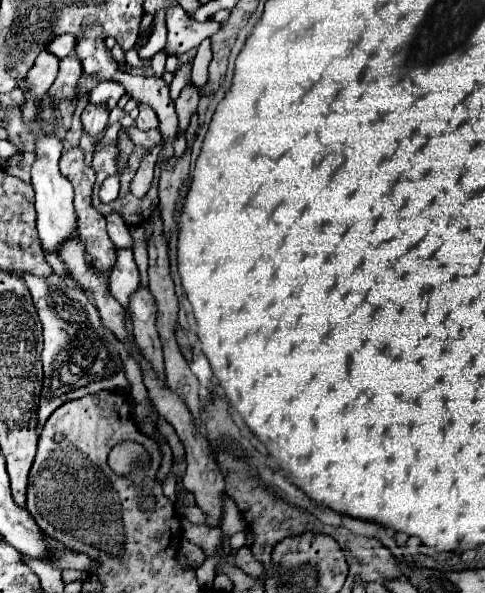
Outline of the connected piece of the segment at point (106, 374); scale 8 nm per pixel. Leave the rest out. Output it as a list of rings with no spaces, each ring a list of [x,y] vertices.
[[[25,272],[23,280],[31,292],[43,326],[43,388],[37,406],[39,428],[43,428],[47,418],[69,400],[77,400],[85,394],[101,390],[129,394],[131,384],[125,376],[121,356],[117,348],[113,348],[113,336],[109,330],[105,330],[99,312],[91,304],[89,296],[77,288],[69,288],[55,272],[53,276],[43,278]]]

